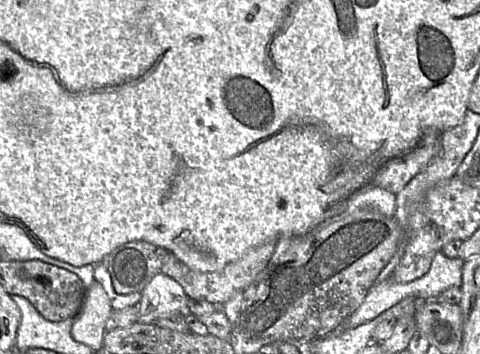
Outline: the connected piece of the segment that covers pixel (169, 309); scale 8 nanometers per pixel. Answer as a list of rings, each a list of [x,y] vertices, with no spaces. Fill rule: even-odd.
[[[164,274],[155,275],[141,292],[136,323],[150,324],[170,313],[188,314],[189,298],[182,286]]]

